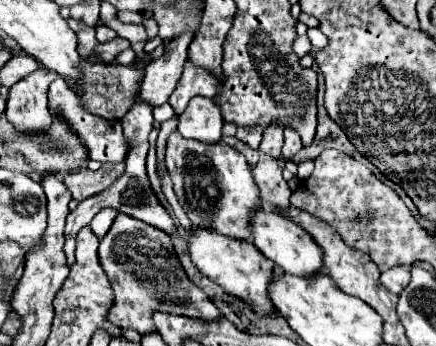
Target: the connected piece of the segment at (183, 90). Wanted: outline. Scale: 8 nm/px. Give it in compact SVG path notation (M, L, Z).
M187 62L177 88L169 96L169 104L173 106L173 110L177 114L181 114L187 108L187 102L193 96L197 96L197 92L201 92L201 96L213 98L217 94L217 90L219 90L219 78L213 72L207 72L205 68L199 68L195 64Z

